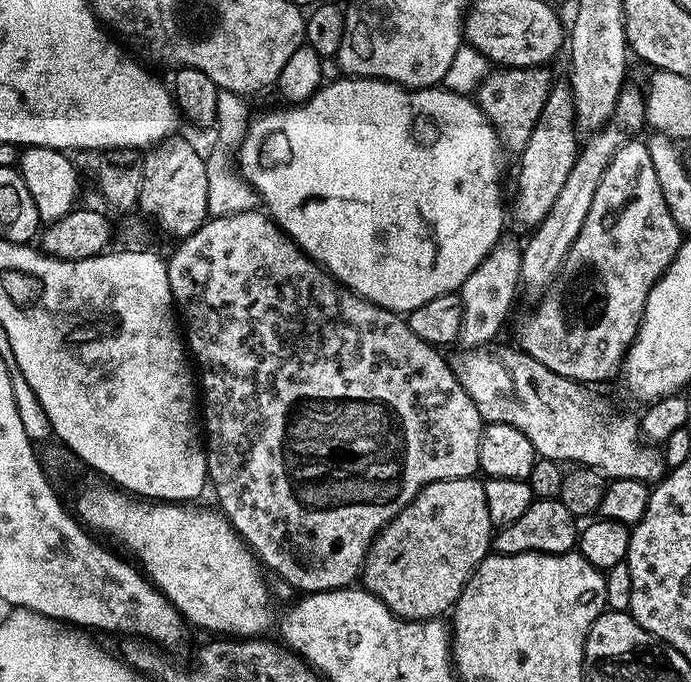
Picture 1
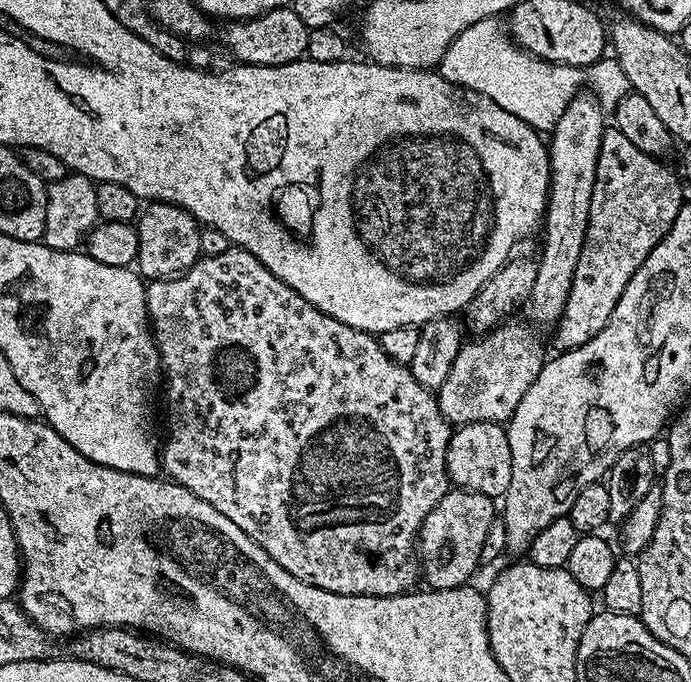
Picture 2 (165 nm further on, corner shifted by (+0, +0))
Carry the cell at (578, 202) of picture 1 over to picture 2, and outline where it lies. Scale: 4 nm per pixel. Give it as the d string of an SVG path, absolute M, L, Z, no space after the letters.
M512 318L479 338L463 345L454 358L454 366L438 389L442 414L449 424L459 426L470 422L507 422L511 420L522 394L530 390L546 363L544 348L536 332L528 324L519 324Z

